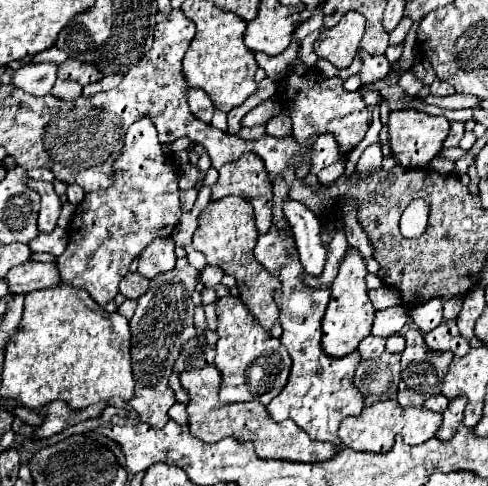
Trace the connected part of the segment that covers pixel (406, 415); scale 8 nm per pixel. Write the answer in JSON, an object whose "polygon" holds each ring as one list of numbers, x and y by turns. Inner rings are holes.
{"polygon":[[397,399,379,401,361,411,357,417,347,417,339,427,339,437,345,447,353,451,369,451,369,453,385,453,393,447,395,435,402,435,407,445,421,445,435,437,437,429,441,427,441,413,429,411,425,407,401,407]]}

